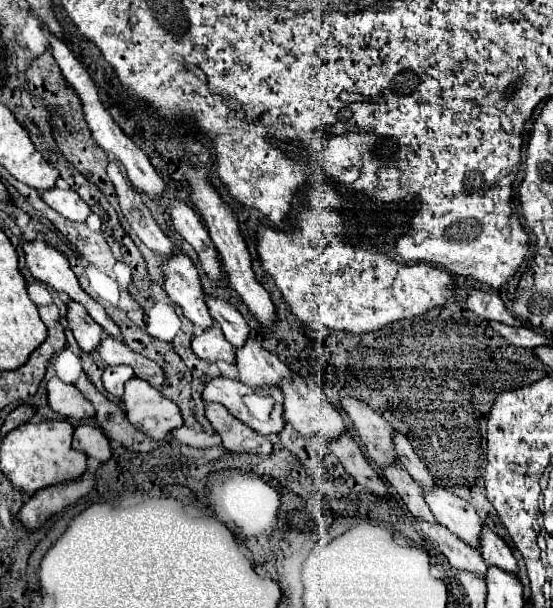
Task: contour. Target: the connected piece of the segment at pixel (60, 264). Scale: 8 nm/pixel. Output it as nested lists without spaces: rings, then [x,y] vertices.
[[[37,240],[37,242],[23,242],[23,250],[25,250],[25,260],[27,260],[27,270],[31,272],[31,276],[33,276],[35,280],[39,280],[39,282],[51,286],[57,294],[67,294],[71,300],[83,304],[83,306],[87,308],[89,316],[91,316],[99,326],[103,326],[113,338],[121,340],[121,334],[119,334],[119,328],[115,326],[115,322],[107,316],[107,312],[103,310],[103,306],[97,304],[97,302],[79,286],[79,280],[75,278],[71,266],[69,266],[69,262],[67,262],[67,258],[65,258],[59,250],[55,250],[53,246],[49,246],[49,244],[43,242],[43,240]]]

